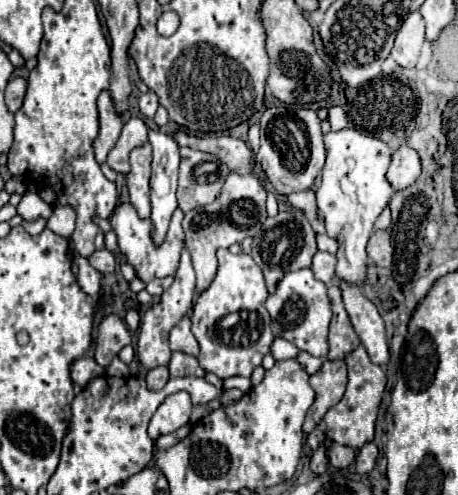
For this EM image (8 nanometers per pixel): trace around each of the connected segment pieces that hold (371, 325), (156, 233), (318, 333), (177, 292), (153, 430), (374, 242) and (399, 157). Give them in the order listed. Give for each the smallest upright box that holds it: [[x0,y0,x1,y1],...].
[[340,282,390,366],[148,130,178,246],[264,268,332,358],[138,246,196,370],[148,392,192,440],[368,230,392,266],[386,144,420,190]]

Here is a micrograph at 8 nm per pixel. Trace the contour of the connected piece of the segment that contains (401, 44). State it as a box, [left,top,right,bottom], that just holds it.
[390,10,424,68]

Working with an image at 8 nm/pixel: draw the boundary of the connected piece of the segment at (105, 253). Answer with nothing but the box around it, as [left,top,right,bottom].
[87,249,116,273]

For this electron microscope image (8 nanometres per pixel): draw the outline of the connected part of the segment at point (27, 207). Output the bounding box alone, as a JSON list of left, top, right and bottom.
[20,192,52,220]

